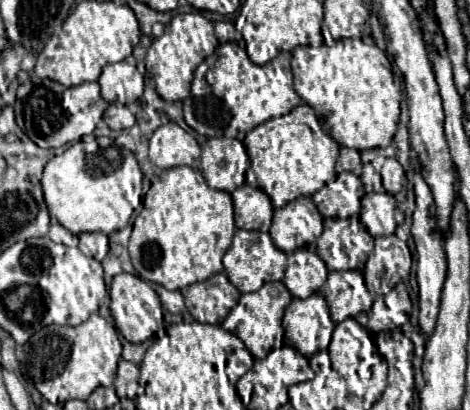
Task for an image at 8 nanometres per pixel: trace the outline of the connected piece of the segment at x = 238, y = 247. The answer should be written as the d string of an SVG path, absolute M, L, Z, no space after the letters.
M236 230L232 246L222 258L224 272L230 278L230 282L240 290L240 292L254 292L266 282L276 282L284 278L286 272L286 254L278 250L270 238L268 232L258 232L258 230Z

